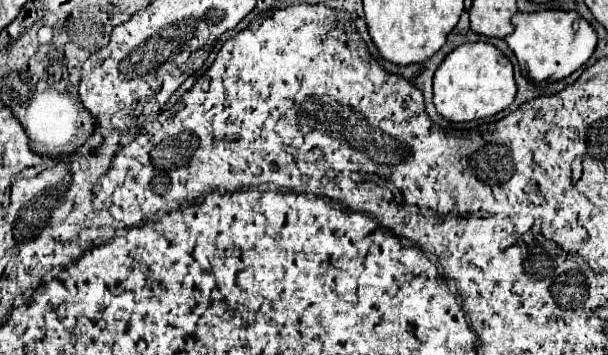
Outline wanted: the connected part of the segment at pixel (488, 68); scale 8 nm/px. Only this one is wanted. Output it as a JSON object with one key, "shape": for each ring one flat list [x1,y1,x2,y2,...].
{"shape":[[464,43,446,55,434,73,434,105,448,121,472,121,492,117,514,101,516,83,512,63,490,43]]}

